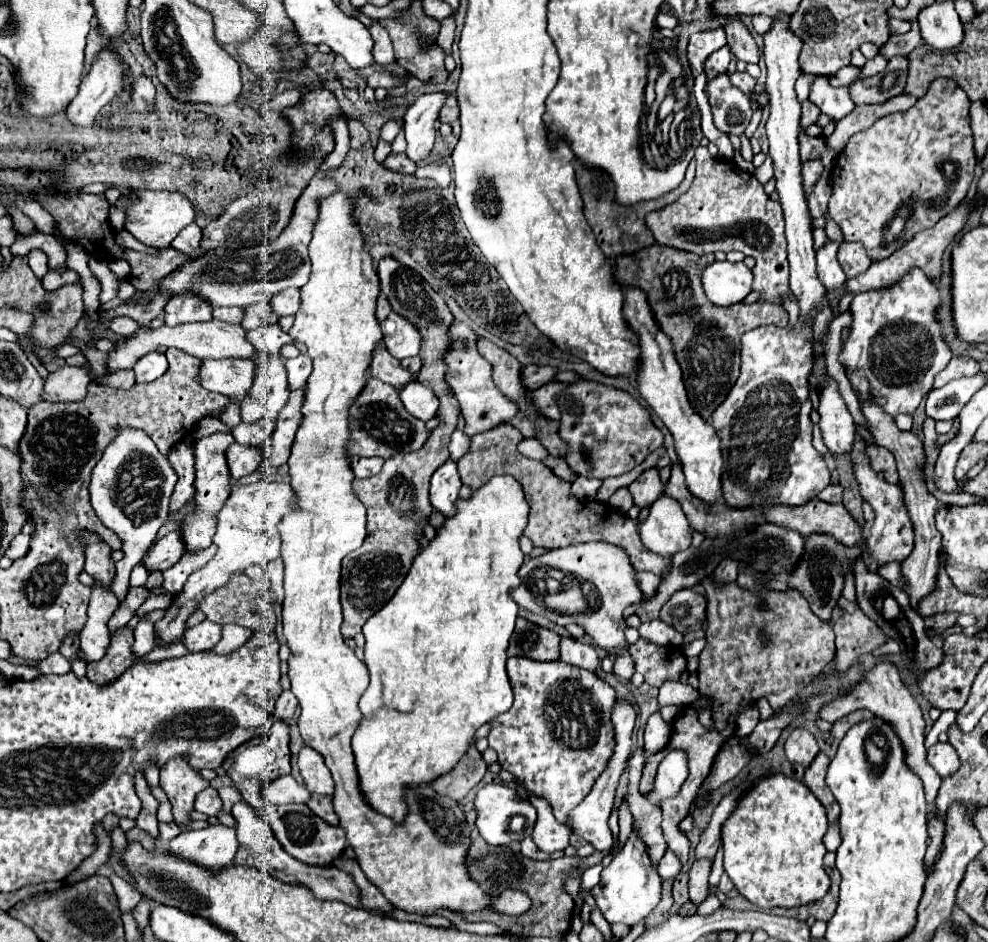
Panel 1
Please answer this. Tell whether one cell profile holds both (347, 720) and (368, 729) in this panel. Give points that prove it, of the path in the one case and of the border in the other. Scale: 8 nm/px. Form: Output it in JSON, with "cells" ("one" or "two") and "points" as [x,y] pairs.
{"cells":"two","points":[[368,686],[359,698],[358,705],[362,714],[362,720],[352,737],[351,746],[356,767]]}

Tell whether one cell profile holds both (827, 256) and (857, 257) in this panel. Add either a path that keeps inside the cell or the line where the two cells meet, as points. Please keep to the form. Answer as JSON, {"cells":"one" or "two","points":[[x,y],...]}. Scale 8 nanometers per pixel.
{"cells":"two","points":[[840,244],[837,254],[837,260],[839,261],[839,264],[841,265],[843,272],[845,273],[846,279]]}

